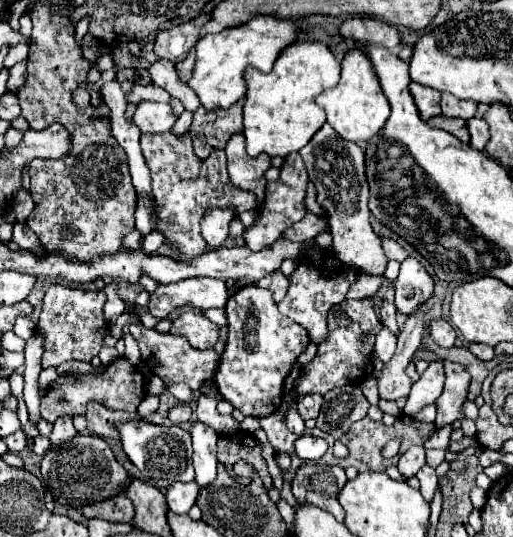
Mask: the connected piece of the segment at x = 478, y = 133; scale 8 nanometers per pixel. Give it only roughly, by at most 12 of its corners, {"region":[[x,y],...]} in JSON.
{"region":[[471,117],[467,129],[469,145],[483,151],[489,129],[483,119]]}

